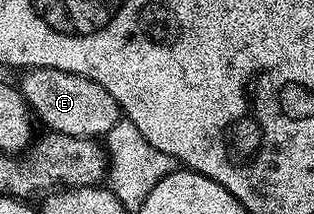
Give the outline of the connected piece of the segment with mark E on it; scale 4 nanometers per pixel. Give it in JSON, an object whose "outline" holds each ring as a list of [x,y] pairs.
{"outline":[[[47,67],[33,68],[23,75],[26,76],[20,82],[22,98],[36,116],[37,122],[39,119],[46,126],[43,128],[68,133],[72,137],[97,140],[105,137],[112,125],[123,118],[122,110],[112,93],[108,93],[108,89],[104,89],[96,81]]]}

